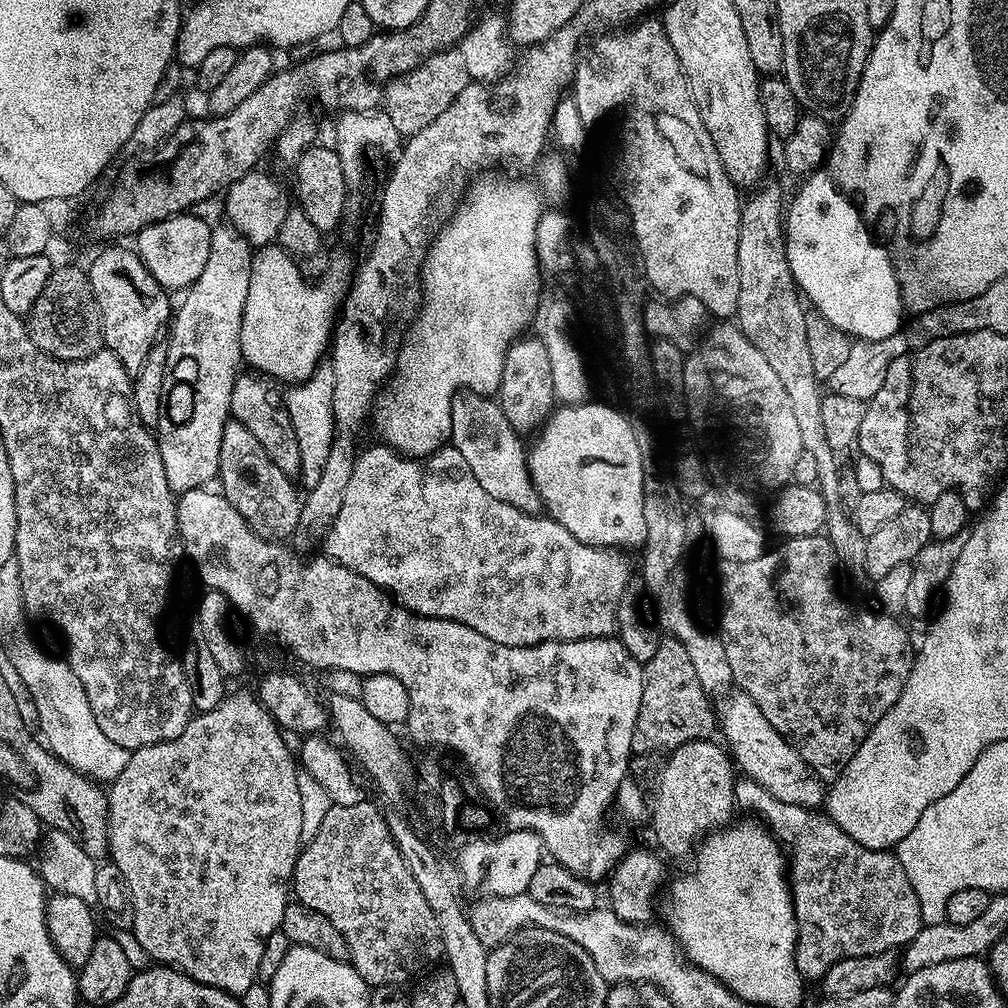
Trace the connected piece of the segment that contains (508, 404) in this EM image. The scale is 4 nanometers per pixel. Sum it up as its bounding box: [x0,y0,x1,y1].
[498,335,557,430]

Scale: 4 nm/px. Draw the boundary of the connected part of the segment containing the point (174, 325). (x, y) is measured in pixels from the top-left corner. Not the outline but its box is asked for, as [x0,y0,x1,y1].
[154,227,254,494]

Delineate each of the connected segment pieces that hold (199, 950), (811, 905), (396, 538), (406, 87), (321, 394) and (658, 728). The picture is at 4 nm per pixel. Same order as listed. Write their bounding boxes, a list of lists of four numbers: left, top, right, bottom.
[[107,695,302,997],[734,779,922,981],[323,446,633,646],[382,46,470,137],[286,363,334,489],[633,638,717,754]]

